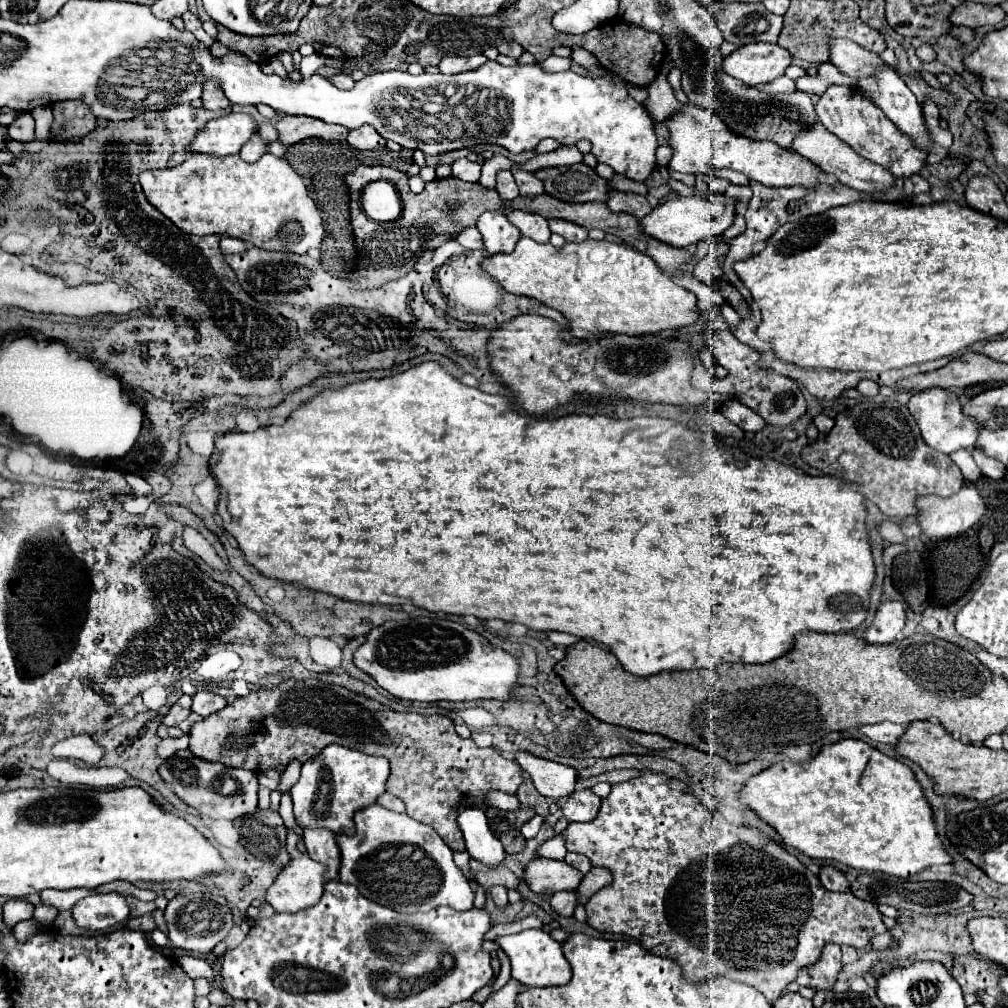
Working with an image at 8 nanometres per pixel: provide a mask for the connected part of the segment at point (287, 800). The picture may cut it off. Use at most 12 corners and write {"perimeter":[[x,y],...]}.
{"perimeter":[[289,792],[281,794],[279,814],[285,826],[301,836],[293,818],[293,802]]}

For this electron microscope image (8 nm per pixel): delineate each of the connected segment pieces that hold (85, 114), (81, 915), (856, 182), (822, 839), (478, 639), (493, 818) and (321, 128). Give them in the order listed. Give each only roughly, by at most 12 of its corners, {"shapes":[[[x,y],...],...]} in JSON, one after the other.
{"shapes":[[[81,100],[55,102],[51,140],[83,138],[97,126]],[[117,892],[91,894],[71,908],[79,928],[105,932],[129,918]],[[823,124],[797,136],[791,148],[861,192],[895,182],[863,160]],[[849,738],[747,780],[815,860],[953,862],[911,768]],[[445,618],[387,622],[355,666],[391,696],[509,700],[519,662]],[[485,808],[491,832],[505,852],[525,848],[519,828],[535,816],[533,808],[505,812]],[[283,116],[275,124],[279,142],[305,138],[345,140],[347,128],[311,116]]]}

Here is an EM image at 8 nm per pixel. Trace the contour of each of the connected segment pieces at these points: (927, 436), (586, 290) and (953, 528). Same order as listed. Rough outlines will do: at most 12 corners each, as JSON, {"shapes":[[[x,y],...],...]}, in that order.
{"shapes":[[[933,386],[911,396],[923,440],[937,452],[973,448],[981,430],[959,396]],[[607,240],[483,260],[575,338],[693,324],[697,296]],[[975,486],[919,500],[921,530],[957,536],[977,524],[985,502]]]}

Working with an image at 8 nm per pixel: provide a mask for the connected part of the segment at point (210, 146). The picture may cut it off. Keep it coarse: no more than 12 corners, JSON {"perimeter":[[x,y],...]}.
{"perimeter":[[249,114],[221,116],[199,130],[191,150],[237,154],[255,134]]}

